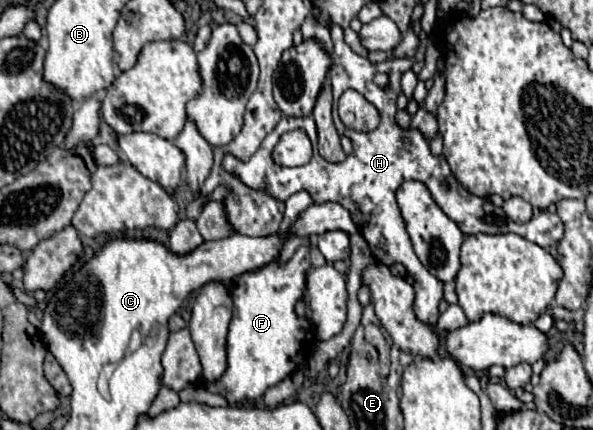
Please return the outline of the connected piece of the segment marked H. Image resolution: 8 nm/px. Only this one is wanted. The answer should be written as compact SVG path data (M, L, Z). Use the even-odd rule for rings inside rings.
M331 25L331 39L333 39L333 47L335 51L332 53L331 65L331 87L333 96L332 118L335 121L335 127L341 135L349 137L353 143L353 155L349 155L343 163L327 163L317 151L317 136L313 125L312 116L306 117L287 117L283 115L281 121L277 123L277 127L263 139L261 147L257 149L257 153L249 159L249 161L241 161L231 153L225 153L223 157L223 169L239 175L239 179L251 187L251 189L259 189L265 191L267 195L279 199L279 201L287 201L293 193L297 191L307 191L315 203L327 203L327 201L335 201L341 203L345 209L349 209L355 225L359 227L361 235L367 239L373 257L379 263L385 265L393 265L393 263L403 263L409 277L413 277L413 285L415 285L415 317L427 325L435 325L439 319L439 301L443 297L443 283L431 275L421 261L417 259L410 237L405 231L405 223L401 217L401 211L397 207L395 201L395 191L397 187L407 181L407 179L417 179L423 181L427 185L427 189L431 191L433 199L437 201L437 205L447 211L447 215L459 225L459 229L465 235L475 235L475 233L517 233L537 245L541 245L543 249L549 249L553 245L557 245L563 237L563 223L555 213L549 211L541 211L537 217L533 217L531 221L519 225L515 221L511 221L501 207L495 207L493 203L489 203L487 199L481 199L477 195L471 195L467 189L463 189L451 175L449 165L445 161L445 157L435 157L429 151L429 143L425 141L425 137L415 131L415 129L399 129L395 123L395 99L401 93L401 75L405 71L411 69L411 59L393 59L393 61L383 61L379 65L371 65L369 59L353 53L349 49L349 45L343 41L343 29L339 25ZM377 71L383 71L389 75L389 85L387 87L379 87L373 81L373 75ZM345 89L355 89L359 91L371 105L377 105L377 111L381 115L381 123L377 125L377 129L363 133L363 131L355 131L343 125L343 121L339 119L337 113L337 101L339 97L345 93ZM291 129L305 129L311 137L313 156L311 163L303 165L303 167L279 167L271 161L271 151L275 147L275 143L279 141L281 133L287 133Z

